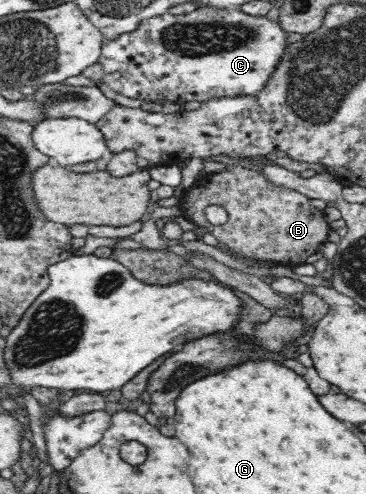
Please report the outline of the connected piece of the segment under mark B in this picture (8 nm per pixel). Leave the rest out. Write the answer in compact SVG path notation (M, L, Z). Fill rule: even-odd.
M227 164L222 172L195 181L180 198L179 204L181 213L187 219L236 253L287 267L290 264L304 264L333 233L333 227L321 220L323 211L311 206L311 201L295 190L273 186L260 172ZM210 205L227 211L225 224L214 226L209 223L203 210Z

